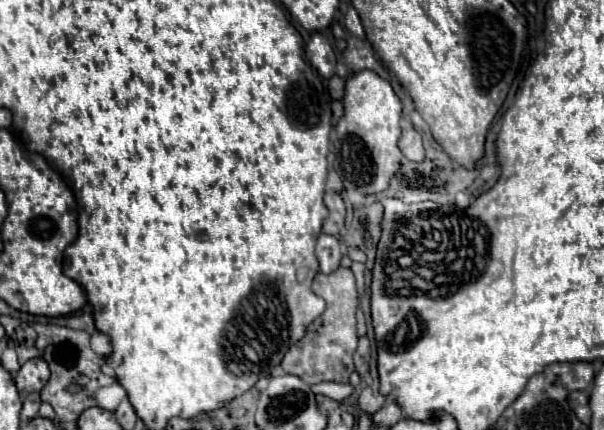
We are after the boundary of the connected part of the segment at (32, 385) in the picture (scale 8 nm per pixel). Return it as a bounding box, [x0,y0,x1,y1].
[16,359,50,393]

